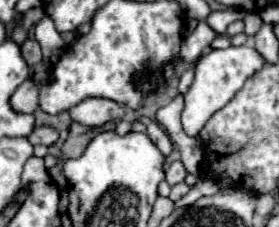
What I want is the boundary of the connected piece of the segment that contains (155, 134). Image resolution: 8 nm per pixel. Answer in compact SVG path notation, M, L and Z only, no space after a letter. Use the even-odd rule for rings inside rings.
M148 120L146 122L146 126L148 126L148 136L150 136L150 140L158 146L158 150L164 154L164 156L168 156L170 152L172 152L172 142L170 142L170 138L168 138L168 134L156 124L156 122L152 122L152 120Z

